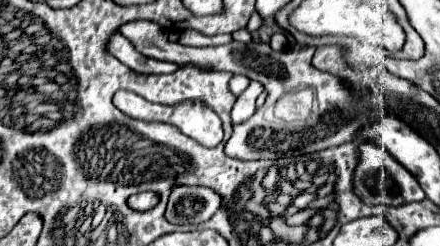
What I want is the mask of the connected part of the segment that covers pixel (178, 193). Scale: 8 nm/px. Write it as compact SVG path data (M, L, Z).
M173 187L165 219L175 225L199 225L213 217L221 207L221 195L209 187Z

